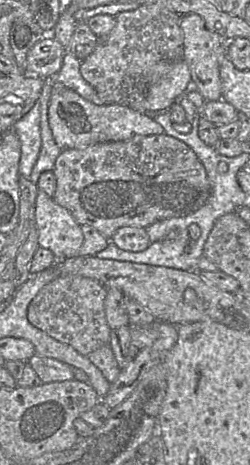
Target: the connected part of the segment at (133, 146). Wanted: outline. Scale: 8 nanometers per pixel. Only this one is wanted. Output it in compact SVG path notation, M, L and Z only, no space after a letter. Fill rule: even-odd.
M166 133L96 143L80 149L64 149L52 171L56 178L53 200L66 208L80 225L89 225L108 239L121 227L146 228L159 220L190 215L202 207L212 194L206 170L195 152Z

